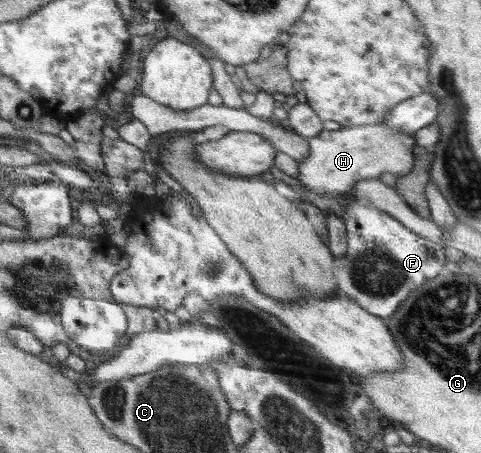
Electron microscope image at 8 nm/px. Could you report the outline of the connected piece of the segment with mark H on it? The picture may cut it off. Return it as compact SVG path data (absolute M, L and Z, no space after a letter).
M376 123L376 124L346 126L337 131L334 130L329 131L323 129L316 136L308 138L308 144L309 144L310 153L308 153L308 156L304 157L302 161L298 162L298 176L295 178L301 181L301 185L303 185L305 189L308 189L309 193L313 193L313 195L318 194L319 197L335 198L343 201L343 194L347 193L347 191L352 189L355 183L357 182L363 180L370 180L371 178L379 178L380 175L383 175L383 173L393 173L397 177L404 176L407 175L414 166L414 153L412 151L414 150L415 143L414 143L413 135L409 135L407 132L399 133L396 129L393 129L391 126L388 126L387 124Z

